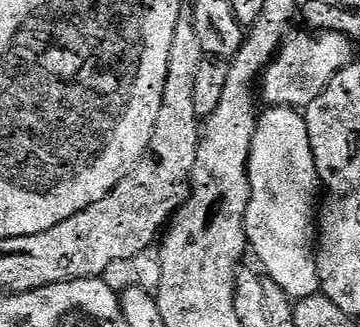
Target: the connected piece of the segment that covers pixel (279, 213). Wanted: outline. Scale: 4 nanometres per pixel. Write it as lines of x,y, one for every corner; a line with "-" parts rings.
274,105
265,111
258,117
248,160
251,194
247,214
244,216
246,243
265,268
264,273
268,279
276,282
290,299
298,300
318,295
321,290
315,251
319,231
318,225
315,223
315,217
319,212
319,181
315,154
311,154
311,142
307,133
305,117
298,109

